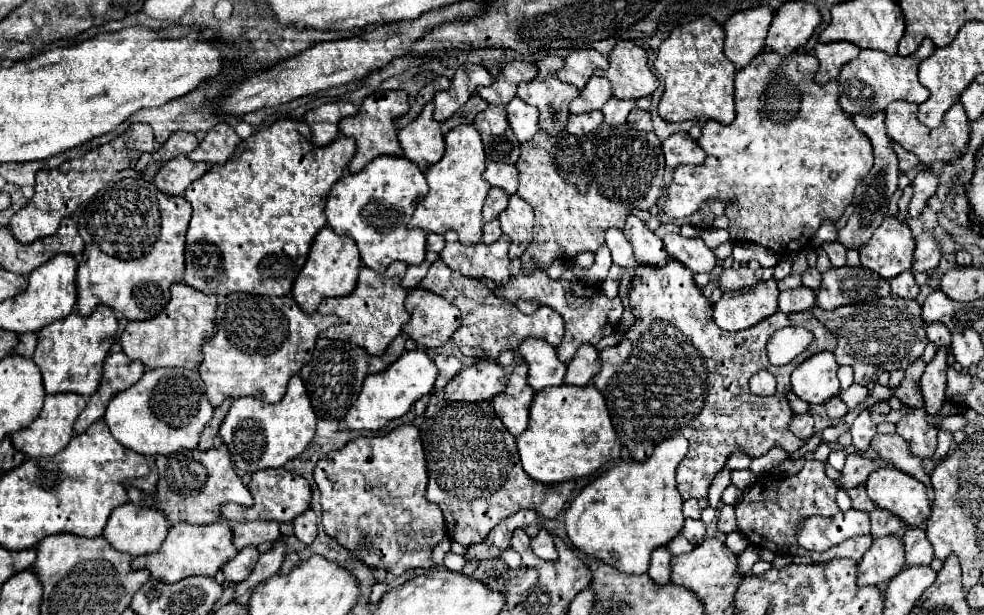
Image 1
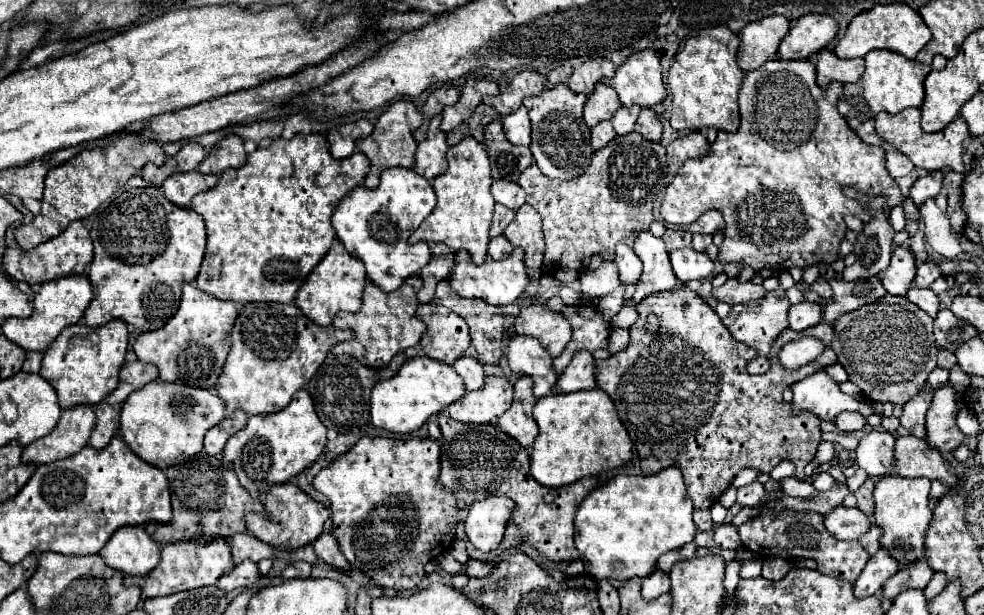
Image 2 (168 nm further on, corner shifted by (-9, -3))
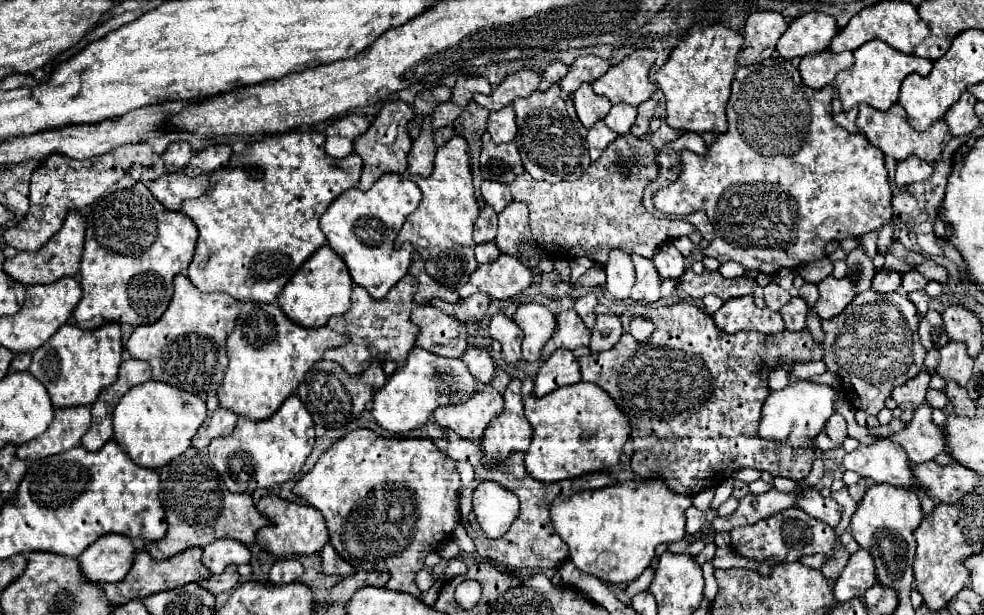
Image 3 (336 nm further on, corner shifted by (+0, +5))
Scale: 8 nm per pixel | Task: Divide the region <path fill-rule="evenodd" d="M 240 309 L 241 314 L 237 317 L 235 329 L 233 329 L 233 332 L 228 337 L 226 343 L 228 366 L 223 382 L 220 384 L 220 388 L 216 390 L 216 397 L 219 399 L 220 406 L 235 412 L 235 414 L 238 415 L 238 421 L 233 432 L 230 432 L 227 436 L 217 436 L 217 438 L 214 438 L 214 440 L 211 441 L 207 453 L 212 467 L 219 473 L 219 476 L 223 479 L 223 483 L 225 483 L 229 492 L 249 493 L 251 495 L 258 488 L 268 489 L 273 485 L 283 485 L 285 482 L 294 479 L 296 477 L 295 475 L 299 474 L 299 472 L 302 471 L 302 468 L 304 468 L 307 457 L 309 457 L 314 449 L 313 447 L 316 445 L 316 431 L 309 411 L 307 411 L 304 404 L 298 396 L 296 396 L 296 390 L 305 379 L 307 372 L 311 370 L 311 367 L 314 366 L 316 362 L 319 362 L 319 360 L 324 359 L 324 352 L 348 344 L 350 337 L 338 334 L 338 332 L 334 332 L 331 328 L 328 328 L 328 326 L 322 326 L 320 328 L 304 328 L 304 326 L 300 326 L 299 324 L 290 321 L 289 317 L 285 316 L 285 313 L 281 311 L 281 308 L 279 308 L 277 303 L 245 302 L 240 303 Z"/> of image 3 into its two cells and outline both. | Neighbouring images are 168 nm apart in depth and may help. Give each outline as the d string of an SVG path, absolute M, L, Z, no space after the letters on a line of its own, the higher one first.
M245 302L240 303L240 309L241 314L237 317L235 329L226 343L228 366L223 382L216 390L216 397L221 407L232 410L238 417L244 416L249 420L260 422L271 418L289 396L296 395L296 390L307 372L316 362L324 359L324 352L348 344L350 337L338 334L328 326L304 328L290 321L277 303Z
M291 395L277 412L260 422L238 417L233 432L217 436L209 444L208 459L229 492L249 493L258 488L283 485L302 471L307 457L316 445L315 425L309 411L296 395Z

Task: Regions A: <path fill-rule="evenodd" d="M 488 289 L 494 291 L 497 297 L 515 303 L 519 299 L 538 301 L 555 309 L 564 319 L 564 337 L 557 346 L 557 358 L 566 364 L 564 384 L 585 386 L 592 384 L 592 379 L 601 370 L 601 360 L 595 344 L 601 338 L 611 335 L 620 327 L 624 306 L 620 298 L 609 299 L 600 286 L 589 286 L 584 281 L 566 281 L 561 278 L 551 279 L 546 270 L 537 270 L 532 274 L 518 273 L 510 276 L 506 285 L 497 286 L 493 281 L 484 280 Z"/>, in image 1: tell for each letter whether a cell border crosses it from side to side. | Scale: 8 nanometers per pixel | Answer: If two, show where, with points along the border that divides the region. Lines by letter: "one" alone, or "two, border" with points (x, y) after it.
A: two, border (594, 345), (589, 342), (582, 343), (574, 351), (568, 364)

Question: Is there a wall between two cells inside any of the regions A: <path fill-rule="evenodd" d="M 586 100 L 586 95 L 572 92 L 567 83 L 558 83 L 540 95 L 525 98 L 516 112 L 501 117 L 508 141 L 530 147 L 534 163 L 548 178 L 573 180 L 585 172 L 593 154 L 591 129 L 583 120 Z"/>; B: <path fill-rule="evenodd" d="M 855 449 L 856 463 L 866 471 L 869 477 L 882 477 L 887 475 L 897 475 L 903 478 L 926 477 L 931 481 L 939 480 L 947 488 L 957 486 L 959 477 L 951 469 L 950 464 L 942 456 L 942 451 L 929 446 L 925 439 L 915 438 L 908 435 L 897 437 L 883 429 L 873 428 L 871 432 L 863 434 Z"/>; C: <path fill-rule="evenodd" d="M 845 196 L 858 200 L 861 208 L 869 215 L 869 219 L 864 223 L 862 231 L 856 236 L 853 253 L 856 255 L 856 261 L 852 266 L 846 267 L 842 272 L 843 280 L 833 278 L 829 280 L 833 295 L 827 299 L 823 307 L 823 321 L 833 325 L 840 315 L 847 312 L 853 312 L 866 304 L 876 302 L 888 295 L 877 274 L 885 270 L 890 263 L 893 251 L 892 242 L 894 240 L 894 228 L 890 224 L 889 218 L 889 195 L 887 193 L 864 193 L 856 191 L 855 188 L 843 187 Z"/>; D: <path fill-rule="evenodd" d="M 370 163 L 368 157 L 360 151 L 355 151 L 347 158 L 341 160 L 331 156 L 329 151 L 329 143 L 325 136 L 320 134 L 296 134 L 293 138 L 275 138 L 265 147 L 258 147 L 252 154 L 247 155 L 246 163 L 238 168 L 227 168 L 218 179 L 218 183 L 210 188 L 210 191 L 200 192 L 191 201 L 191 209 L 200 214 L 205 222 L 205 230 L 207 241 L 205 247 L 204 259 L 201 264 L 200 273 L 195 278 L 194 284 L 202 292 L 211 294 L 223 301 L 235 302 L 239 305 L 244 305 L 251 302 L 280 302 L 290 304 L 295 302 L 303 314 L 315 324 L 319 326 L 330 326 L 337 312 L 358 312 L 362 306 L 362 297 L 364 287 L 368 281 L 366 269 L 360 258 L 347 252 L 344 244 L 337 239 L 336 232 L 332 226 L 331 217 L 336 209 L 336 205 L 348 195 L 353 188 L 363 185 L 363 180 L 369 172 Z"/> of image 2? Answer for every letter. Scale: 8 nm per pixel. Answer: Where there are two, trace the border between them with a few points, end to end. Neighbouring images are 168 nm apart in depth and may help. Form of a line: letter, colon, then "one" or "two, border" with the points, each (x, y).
A: two, border (523, 104), (530, 121), (530, 146)
B: two, border (896, 438), (893, 443), (892, 452), (892, 464), (895, 474)
C: two, border (876, 276), (852, 280), (844, 279)
D: two, border (336, 239), (320, 261), (309, 272), (297, 290), (294, 301)

